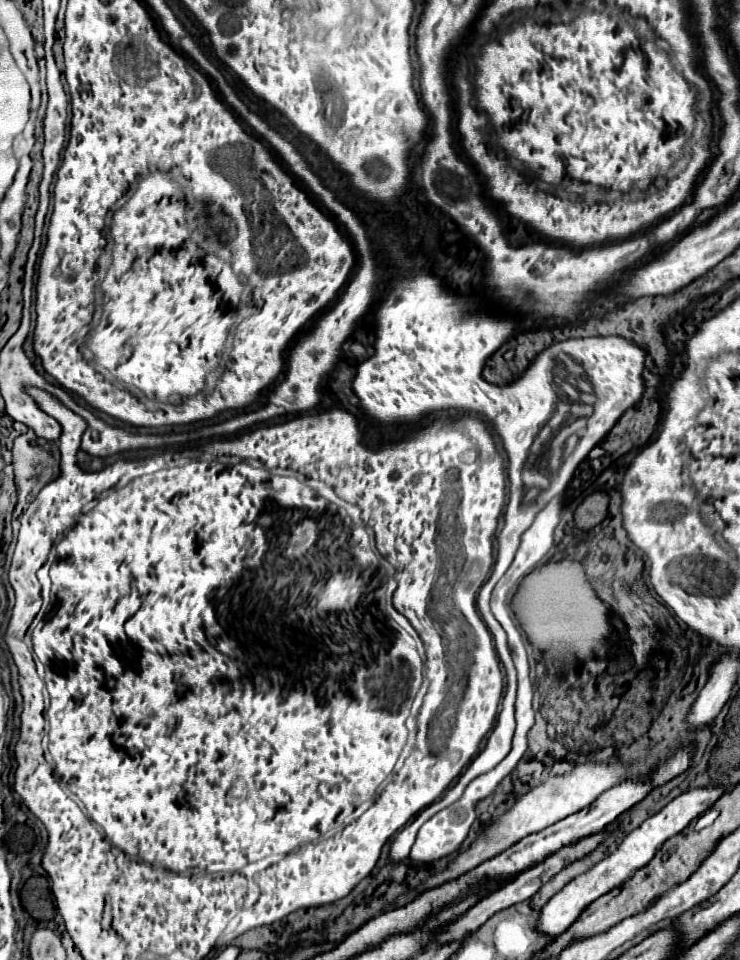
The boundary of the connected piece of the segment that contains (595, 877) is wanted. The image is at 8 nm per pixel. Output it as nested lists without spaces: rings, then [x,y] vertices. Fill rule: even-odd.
[[[709,786],[709,788],[687,790],[681,796],[677,796],[675,800],[671,800],[661,812],[657,812],[655,816],[651,816],[649,820],[645,820],[637,830],[629,832],[629,836],[623,840],[623,844],[613,854],[609,854],[605,860],[601,860],[597,866],[593,866],[587,874],[581,874],[575,880],[571,880],[569,886],[565,886],[559,894],[555,894],[545,904],[545,908],[541,910],[541,918],[539,918],[537,930],[541,930],[543,934],[549,934],[549,936],[563,934],[581,916],[581,912],[593,900],[597,900],[605,892],[621,886],[625,880],[629,880],[635,870],[639,870],[641,866],[645,866],[653,858],[653,854],[661,848],[661,844],[665,840],[669,840],[673,834],[679,834],[685,826],[689,826],[689,822],[693,818],[697,818],[699,814],[703,814],[705,810],[709,810],[709,806],[713,806],[715,800],[721,794],[723,794],[723,790],[719,786]]]

